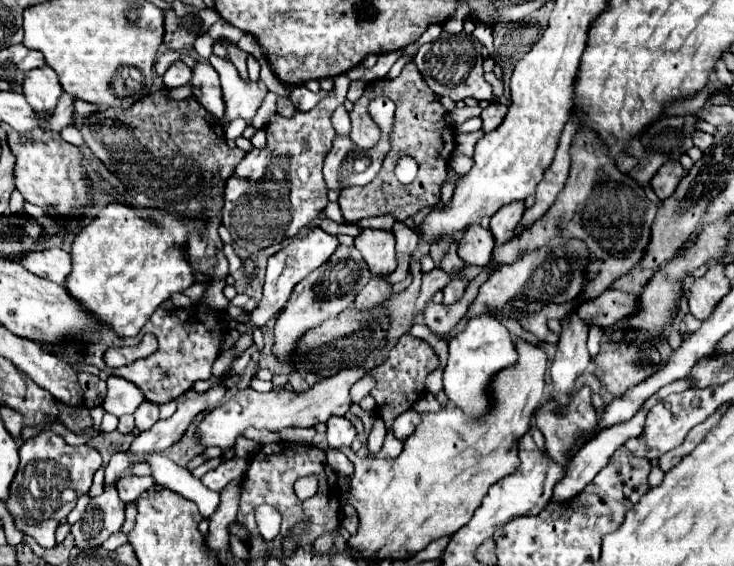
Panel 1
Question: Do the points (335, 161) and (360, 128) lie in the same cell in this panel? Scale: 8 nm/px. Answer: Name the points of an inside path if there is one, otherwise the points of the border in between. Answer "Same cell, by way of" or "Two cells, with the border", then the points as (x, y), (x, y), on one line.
Two cells, with the border (349, 136), (359, 149), (364, 150), (372, 149), (380, 142)

